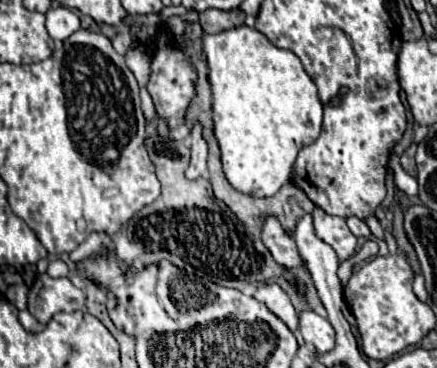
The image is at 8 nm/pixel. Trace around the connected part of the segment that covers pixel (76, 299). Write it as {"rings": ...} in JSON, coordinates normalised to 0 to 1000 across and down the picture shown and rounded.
{"rings":[[[98,742],[80,758],[66,791],[66,851],[103,883],[135,845],[195,845],[195,796],[153,753],[121,758]]]}

